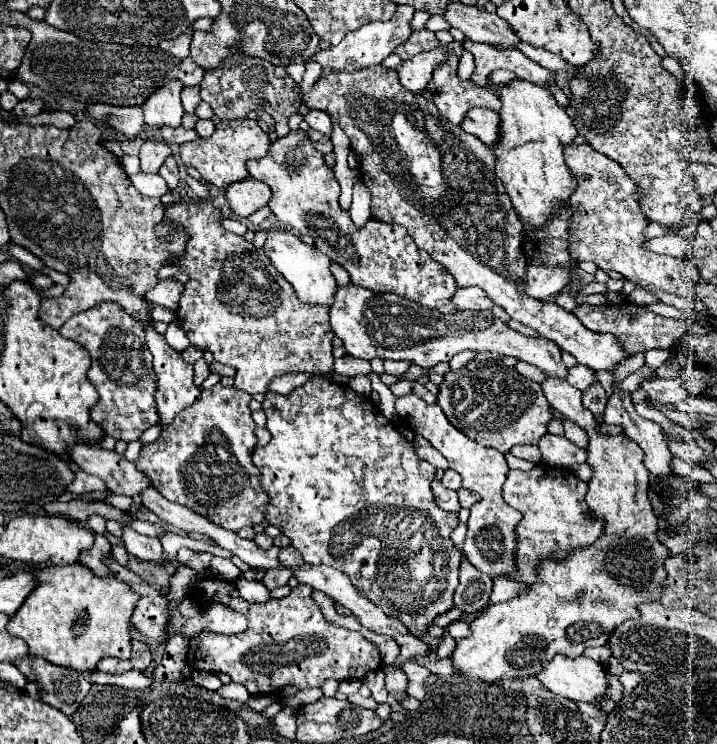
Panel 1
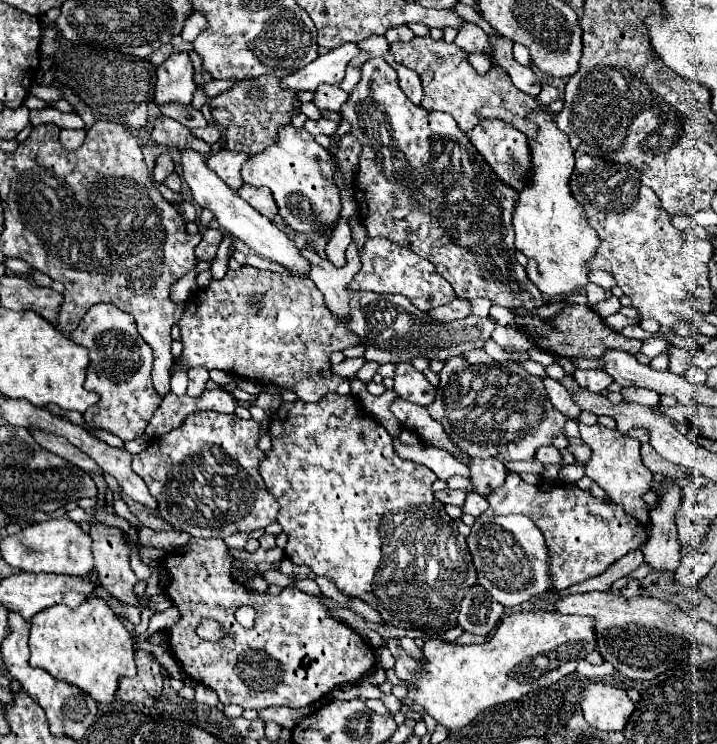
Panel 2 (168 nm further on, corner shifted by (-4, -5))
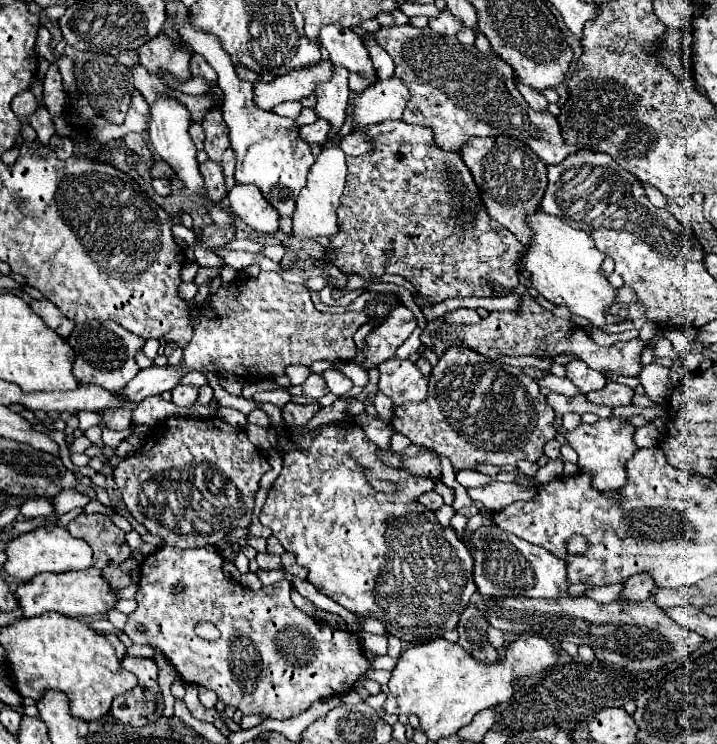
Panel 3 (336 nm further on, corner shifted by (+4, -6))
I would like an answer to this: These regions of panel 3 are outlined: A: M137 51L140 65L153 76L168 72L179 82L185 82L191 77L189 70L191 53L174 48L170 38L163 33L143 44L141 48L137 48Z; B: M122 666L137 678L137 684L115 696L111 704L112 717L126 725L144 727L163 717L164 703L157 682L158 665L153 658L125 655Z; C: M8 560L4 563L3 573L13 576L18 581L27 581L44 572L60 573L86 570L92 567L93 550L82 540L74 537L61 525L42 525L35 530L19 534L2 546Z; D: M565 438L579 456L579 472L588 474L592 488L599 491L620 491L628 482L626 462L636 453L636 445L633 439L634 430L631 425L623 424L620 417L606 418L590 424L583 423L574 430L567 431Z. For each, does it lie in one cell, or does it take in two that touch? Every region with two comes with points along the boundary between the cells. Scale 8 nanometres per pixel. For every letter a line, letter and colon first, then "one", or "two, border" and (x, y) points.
A: one
B: one
C: one
D: one

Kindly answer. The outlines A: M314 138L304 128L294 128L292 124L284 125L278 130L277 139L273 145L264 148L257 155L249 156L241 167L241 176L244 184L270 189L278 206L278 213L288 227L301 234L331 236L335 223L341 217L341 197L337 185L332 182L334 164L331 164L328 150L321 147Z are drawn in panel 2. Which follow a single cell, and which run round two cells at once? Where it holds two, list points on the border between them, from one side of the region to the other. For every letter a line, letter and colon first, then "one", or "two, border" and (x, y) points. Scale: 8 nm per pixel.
A: one

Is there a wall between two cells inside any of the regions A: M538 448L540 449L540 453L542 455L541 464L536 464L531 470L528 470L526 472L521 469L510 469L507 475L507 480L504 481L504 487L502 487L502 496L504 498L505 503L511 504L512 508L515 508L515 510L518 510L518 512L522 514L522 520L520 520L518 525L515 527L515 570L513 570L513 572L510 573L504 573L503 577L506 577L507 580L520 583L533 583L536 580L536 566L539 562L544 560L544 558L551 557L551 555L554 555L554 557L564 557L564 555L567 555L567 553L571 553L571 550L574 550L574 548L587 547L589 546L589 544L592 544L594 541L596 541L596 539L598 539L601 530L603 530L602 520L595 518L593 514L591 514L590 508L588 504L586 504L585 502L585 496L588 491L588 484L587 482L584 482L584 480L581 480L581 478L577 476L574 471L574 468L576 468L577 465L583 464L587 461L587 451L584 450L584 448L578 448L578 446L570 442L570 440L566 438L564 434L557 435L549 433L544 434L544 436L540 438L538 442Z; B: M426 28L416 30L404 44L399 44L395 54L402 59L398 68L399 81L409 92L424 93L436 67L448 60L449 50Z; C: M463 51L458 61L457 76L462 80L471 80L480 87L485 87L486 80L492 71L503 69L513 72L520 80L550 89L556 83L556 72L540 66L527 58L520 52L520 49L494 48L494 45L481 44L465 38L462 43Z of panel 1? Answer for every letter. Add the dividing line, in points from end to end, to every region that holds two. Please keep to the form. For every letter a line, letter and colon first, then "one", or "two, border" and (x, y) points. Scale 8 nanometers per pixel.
A: two, border (542, 462), (552, 466), (573, 469)
B: two, border (441, 46), (420, 51), (407, 56), (402, 61)
C: two, border (463, 50), (469, 51), (474, 58), (475, 67), (469, 75), (469, 79)

